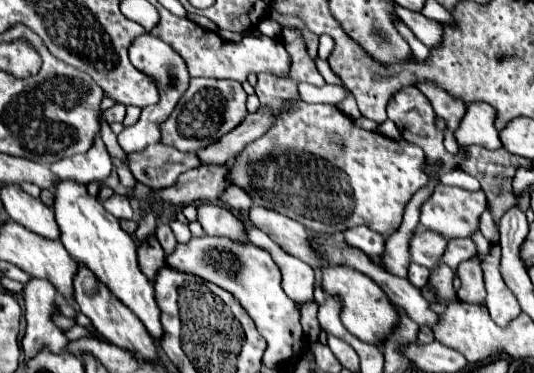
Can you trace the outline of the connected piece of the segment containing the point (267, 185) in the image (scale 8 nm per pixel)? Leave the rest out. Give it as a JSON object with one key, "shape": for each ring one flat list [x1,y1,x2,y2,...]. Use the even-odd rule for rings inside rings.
{"shape":[[284,27,282,29,282,43,286,51,292,57,292,69,290,77,282,79,276,75,266,75,258,73,258,83,256,83,256,95,260,99,260,105,270,109,274,115,272,127,258,137,256,141,248,143,236,159,226,163,228,173,224,179,242,191,246,191,256,207,266,207,272,211,278,211,304,227,310,227,314,233,322,235,334,235,338,237,342,231,356,227,356,225,366,225,372,231,380,235,392,235,404,215,404,207,410,201,410,197,426,185,426,175,422,173,422,151,414,147,412,143,406,141,394,141,384,137,378,131,366,131,354,125,354,121,344,115,336,105,310,105,304,103,298,95,298,85,301,82,314,83,316,86,323,86,325,81,318,72,314,61,306,51,304,39,298,31],[274,157,274,169,268,173,264,169,264,161]]}

